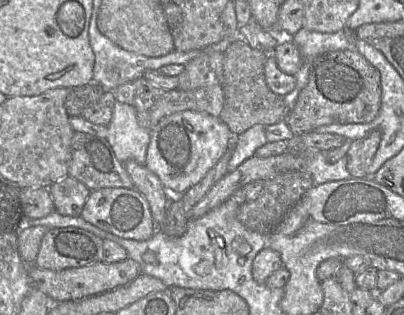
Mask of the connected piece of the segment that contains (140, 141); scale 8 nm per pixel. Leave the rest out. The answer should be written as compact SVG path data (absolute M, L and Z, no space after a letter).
M116 101L107 128L106 139L119 161L134 160L145 165L150 133L139 124L133 106Z

